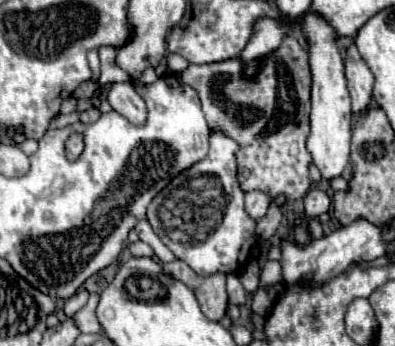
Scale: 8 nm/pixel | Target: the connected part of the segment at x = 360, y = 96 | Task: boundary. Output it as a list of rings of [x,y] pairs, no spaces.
[[[349,45],[347,53],[345,53],[345,77],[347,77],[347,87],[349,87],[349,93],[351,93],[353,111],[359,113],[371,101],[373,73],[365,65],[365,61],[361,59],[355,45]]]

